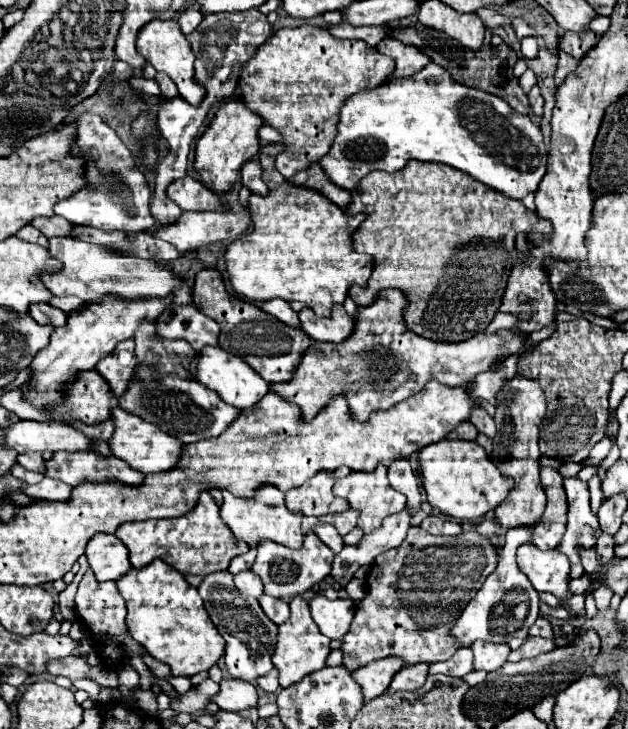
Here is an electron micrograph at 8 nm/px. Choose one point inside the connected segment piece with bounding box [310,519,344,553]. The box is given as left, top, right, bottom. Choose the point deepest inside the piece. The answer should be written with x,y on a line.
326,532

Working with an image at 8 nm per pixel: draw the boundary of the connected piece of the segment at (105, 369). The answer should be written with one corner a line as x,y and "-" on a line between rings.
132,339
122,341
122,343
118,343
116,347
130,349
130,367
124,367
124,365
120,363
120,359
118,359
118,351
120,351
120,349
116,349
112,355
108,355
106,359
102,359
102,361
96,365
96,371
106,379
106,383
110,385
110,391
112,391
116,397
120,397
120,395
126,391
128,379
132,377
138,359
136,359
136,353
134,353
134,341
132,341

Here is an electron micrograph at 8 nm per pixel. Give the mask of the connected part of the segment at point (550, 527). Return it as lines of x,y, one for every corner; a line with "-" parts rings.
542,467
540,479
548,495
548,503
538,525
534,525
532,543
540,549
554,549
560,543
564,527
566,527
568,503
566,503
566,493
562,487
564,477
554,467

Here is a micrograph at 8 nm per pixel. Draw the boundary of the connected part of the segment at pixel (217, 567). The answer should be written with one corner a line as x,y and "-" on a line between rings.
202,491
198,505
182,517
126,523
116,529
116,535
118,539
122,539
122,543
130,551
132,567
140,569
140,567
146,567
152,559
162,559
170,563
182,575
204,575
206,577
216,571
226,571
232,557
250,551
250,545
246,545
244,541
238,541
234,533
226,529
226,525
222,523
218,515
218,505
208,491

